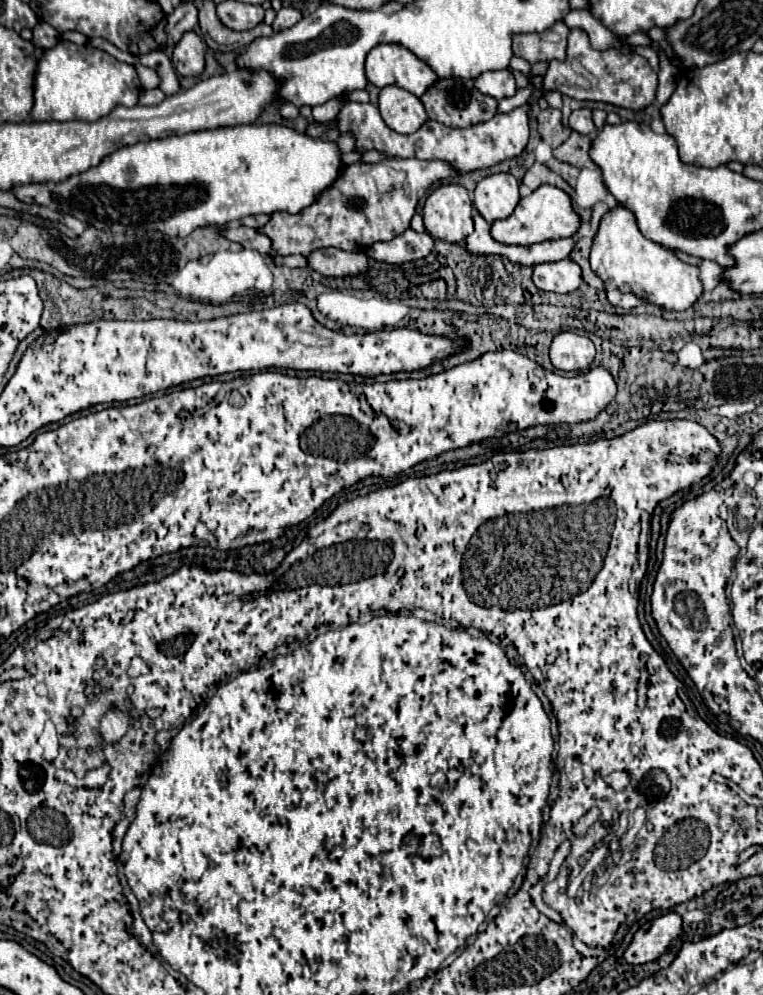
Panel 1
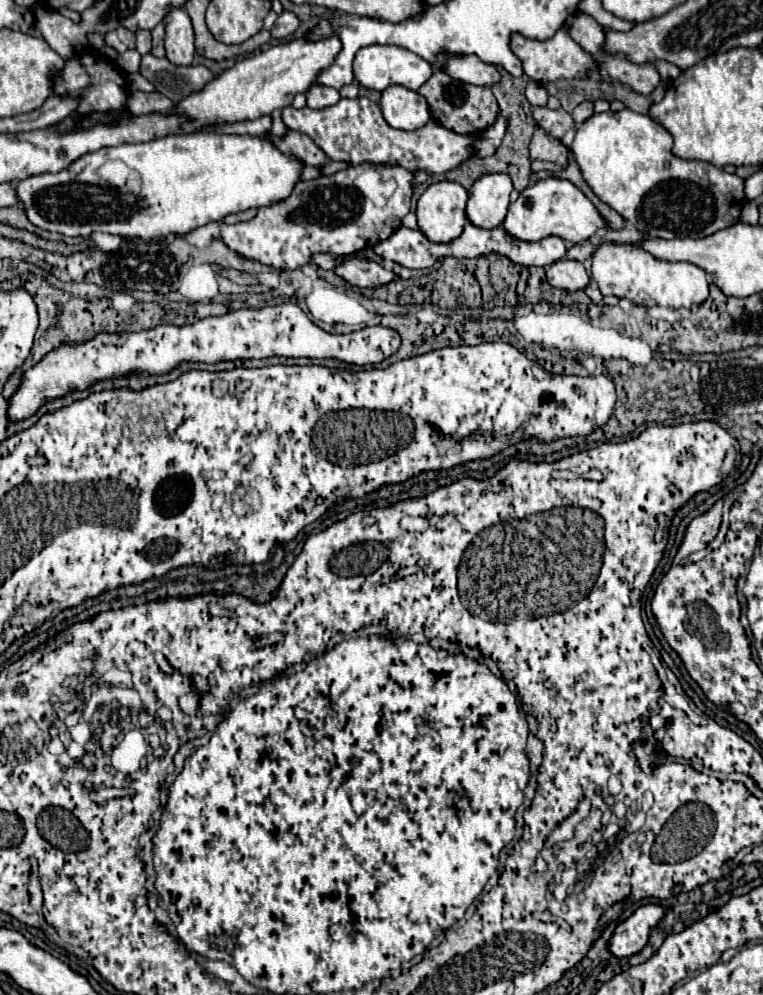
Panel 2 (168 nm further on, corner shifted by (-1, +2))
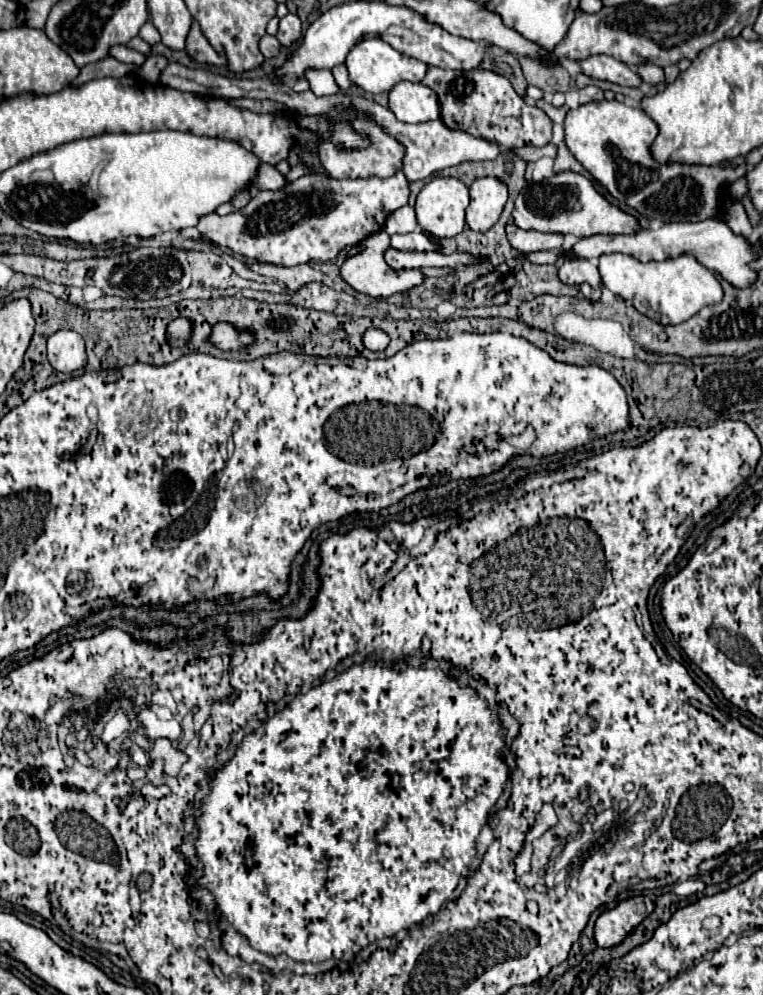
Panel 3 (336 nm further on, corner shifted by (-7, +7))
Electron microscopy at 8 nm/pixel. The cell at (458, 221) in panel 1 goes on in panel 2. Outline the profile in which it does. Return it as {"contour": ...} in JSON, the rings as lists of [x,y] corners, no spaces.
{"contour":[[[432,183],[418,199],[418,227],[434,243],[448,243],[464,231],[468,191],[460,183]]]}

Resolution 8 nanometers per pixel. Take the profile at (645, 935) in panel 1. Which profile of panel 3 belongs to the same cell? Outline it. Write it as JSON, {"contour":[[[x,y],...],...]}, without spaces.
{"contour":[[[632,896],[622,900],[604,918],[602,914],[598,916],[594,926],[596,944],[600,948],[612,948],[620,944],[652,910],[654,902],[648,896]]]}

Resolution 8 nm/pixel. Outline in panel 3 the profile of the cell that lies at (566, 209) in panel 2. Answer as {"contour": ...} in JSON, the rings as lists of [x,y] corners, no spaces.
{"contour":[[[558,172],[542,182],[526,184],[514,202],[512,216],[522,230],[574,234],[578,238],[594,234],[634,234],[640,230],[640,224],[632,214],[610,204],[588,178],[576,172]]]}

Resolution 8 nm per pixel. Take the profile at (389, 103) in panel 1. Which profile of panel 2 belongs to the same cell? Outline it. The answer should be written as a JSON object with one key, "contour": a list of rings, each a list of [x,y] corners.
{"contour":[[[390,85],[388,89],[384,89],[380,107],[386,123],[402,131],[420,129],[432,119],[424,97],[402,85]]]}

